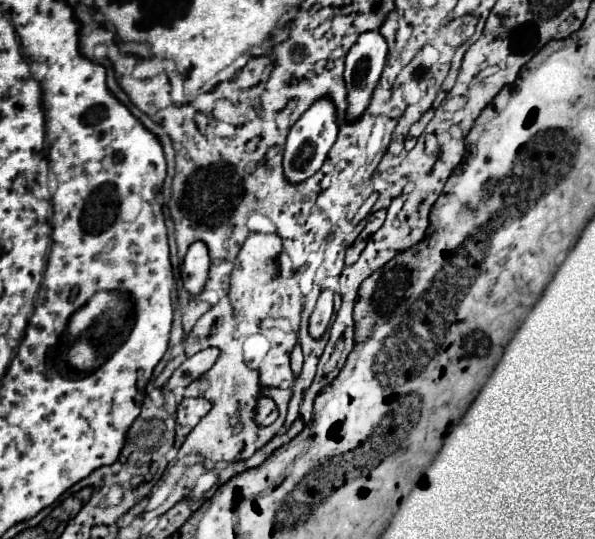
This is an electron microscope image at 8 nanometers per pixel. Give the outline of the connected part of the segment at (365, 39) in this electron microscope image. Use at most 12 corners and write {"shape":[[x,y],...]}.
{"shape":[[377,30],[363,32],[345,60],[349,110],[367,108],[387,58]]}

